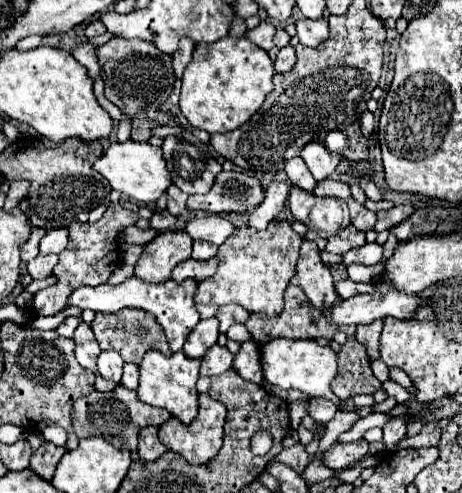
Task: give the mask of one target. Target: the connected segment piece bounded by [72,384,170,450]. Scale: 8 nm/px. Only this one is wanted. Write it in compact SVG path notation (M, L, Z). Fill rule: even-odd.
M122 384L114 388L112 392L92 392L72 406L72 426L78 438L88 436L102 436L110 444L124 448L124 450L136 450L138 446L138 432L146 426L160 426L170 418L168 410L154 408L150 404L144 404L138 400L136 390L128 390Z

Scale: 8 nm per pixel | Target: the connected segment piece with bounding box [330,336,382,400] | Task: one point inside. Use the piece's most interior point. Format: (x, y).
(354, 376)

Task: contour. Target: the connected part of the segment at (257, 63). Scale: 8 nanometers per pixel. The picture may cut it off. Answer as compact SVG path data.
M226 36L212 44L196 44L192 62L182 76L180 110L194 128L224 134L242 126L258 112L258 106L262 106L266 94L272 90L272 76L274 66L270 56L256 44L250 44L246 36Z

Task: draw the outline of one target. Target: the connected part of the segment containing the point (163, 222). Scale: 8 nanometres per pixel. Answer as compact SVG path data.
M168 210L156 212L156 214L150 218L150 228L154 228L156 232L166 232L166 230L174 228L174 224L176 224L176 216L170 216Z

